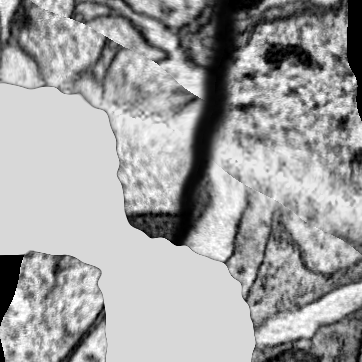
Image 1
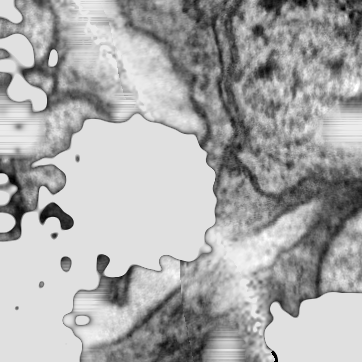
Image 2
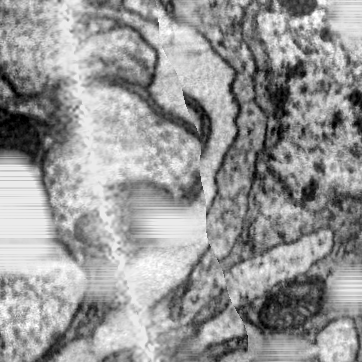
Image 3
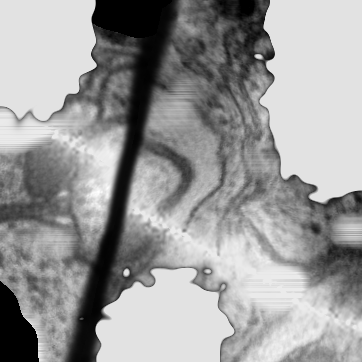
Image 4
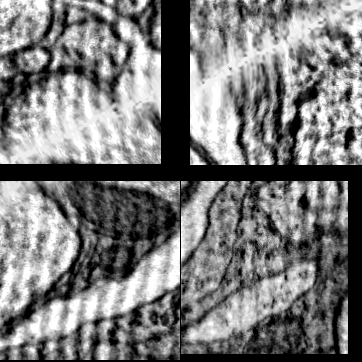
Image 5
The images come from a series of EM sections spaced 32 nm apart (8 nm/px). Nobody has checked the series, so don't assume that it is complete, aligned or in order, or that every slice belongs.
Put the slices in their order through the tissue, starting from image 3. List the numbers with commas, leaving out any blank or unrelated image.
3, 5, 4, 2, 1

